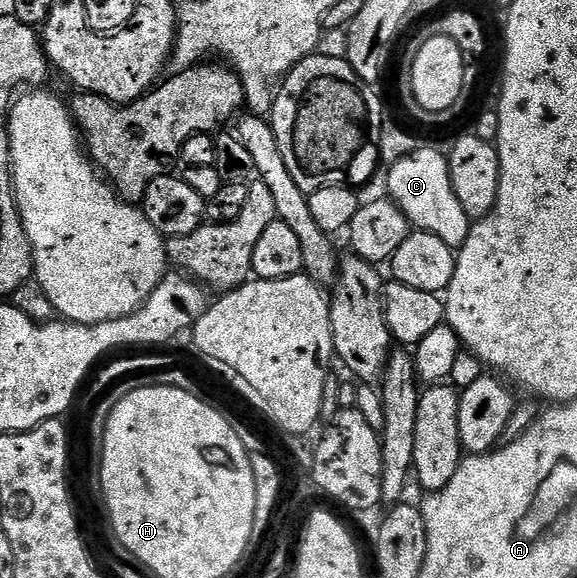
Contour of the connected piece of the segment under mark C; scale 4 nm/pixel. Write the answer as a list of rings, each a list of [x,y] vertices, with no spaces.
[[[420,145],[413,153],[401,157],[401,161],[390,164],[388,171],[391,172],[387,175],[388,192],[386,191],[386,194],[391,202],[396,203],[402,209],[412,228],[433,233],[437,237],[441,237],[441,241],[445,241],[445,245],[456,249],[465,245],[473,221],[467,216],[465,209],[461,209],[461,201],[457,201],[457,193],[453,193],[453,181],[449,177],[449,165],[444,152],[439,152],[435,147]]]

